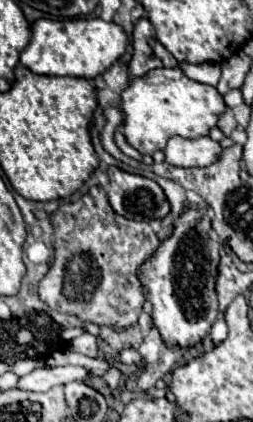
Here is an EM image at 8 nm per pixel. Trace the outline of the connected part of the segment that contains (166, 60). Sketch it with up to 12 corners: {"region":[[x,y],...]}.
{"region":[[149,19],[133,29],[129,73],[143,77],[177,61],[155,37]]}

